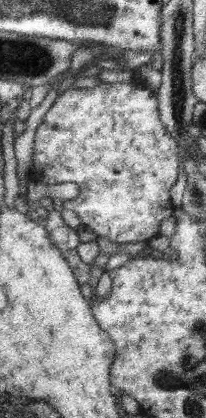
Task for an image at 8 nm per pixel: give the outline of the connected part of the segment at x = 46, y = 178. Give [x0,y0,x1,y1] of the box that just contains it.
[29,82,177,244]

